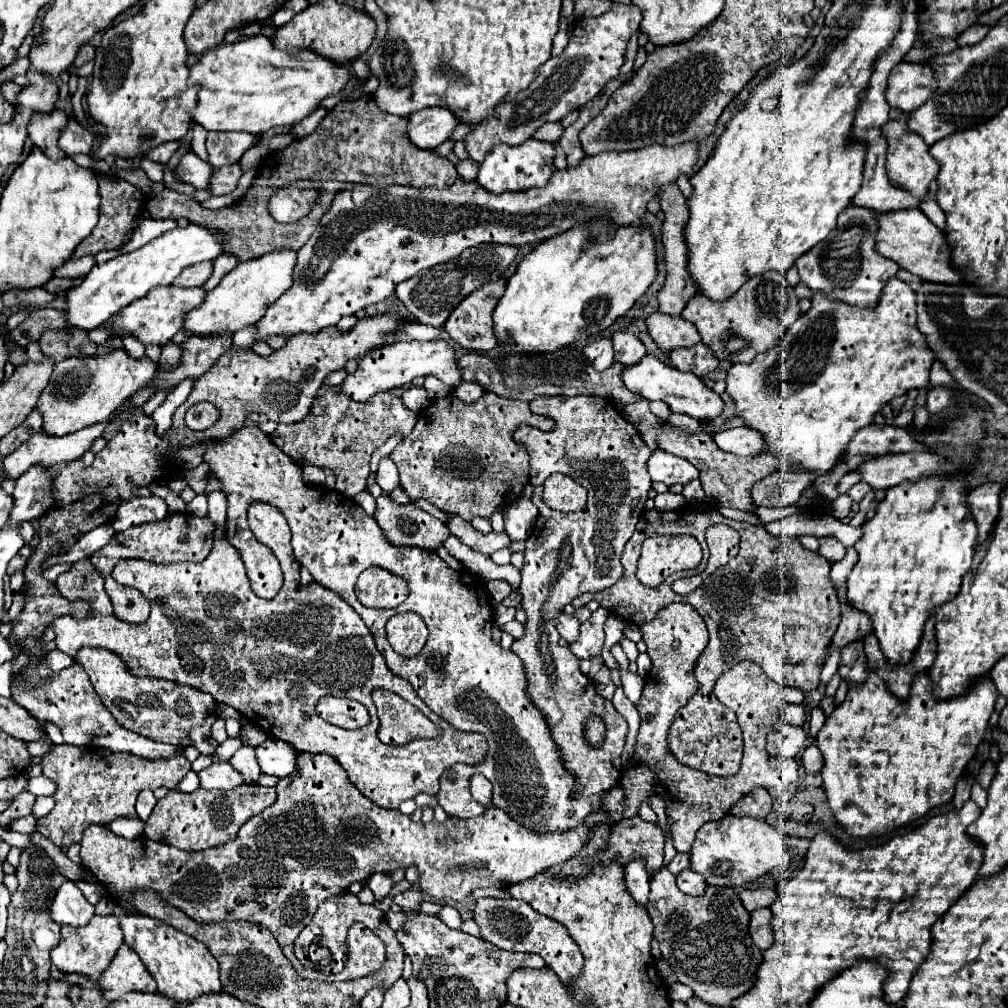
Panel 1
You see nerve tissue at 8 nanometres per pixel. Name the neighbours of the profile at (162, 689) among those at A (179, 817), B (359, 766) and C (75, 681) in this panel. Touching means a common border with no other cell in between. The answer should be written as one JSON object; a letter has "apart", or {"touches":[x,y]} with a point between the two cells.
{"A":"apart","B":{"touches":[148,675]},"C":{"touches":[114,717]}}

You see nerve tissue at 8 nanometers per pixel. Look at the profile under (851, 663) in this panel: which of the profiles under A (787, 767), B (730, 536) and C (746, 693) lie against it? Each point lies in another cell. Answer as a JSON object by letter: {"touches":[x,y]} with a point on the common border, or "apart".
{"A":"apart","B":"apart","C":"apart"}

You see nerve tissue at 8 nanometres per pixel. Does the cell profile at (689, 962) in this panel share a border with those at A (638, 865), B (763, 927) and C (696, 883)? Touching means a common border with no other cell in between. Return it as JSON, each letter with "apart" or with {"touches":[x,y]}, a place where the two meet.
{"A":{"touches":[648,891]},"B":{"touches":[750,934]},"C":{"touches":[685,892]}}

